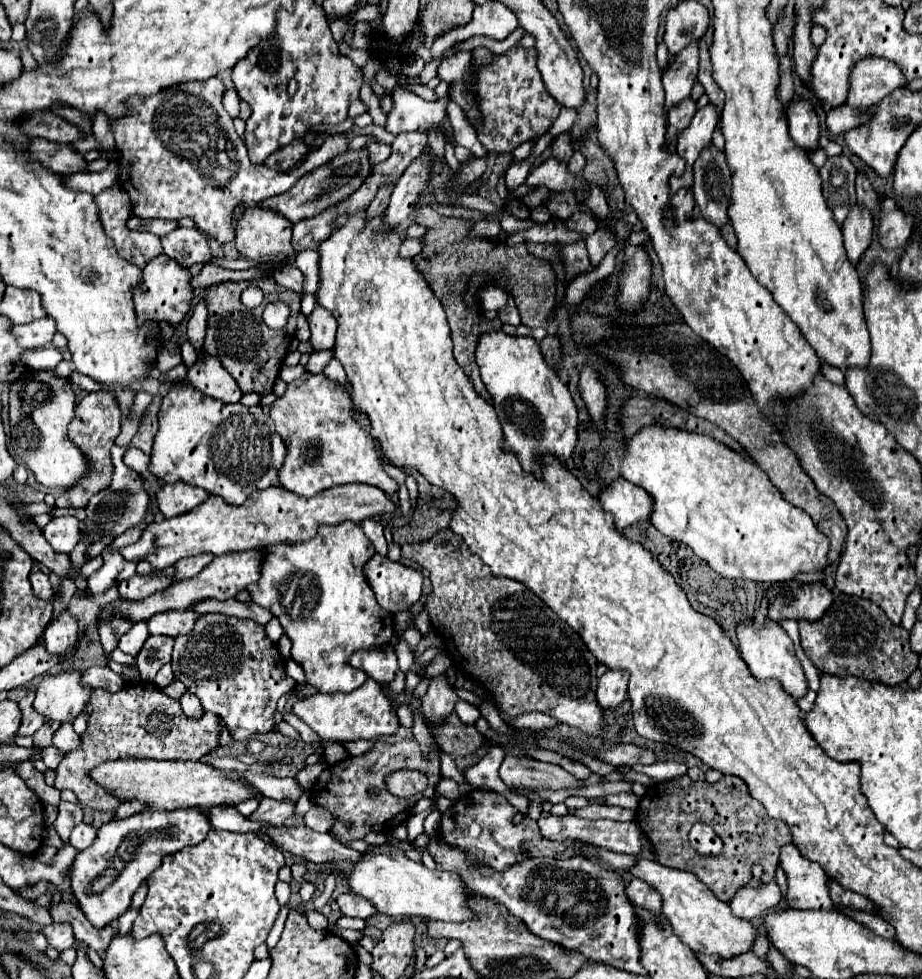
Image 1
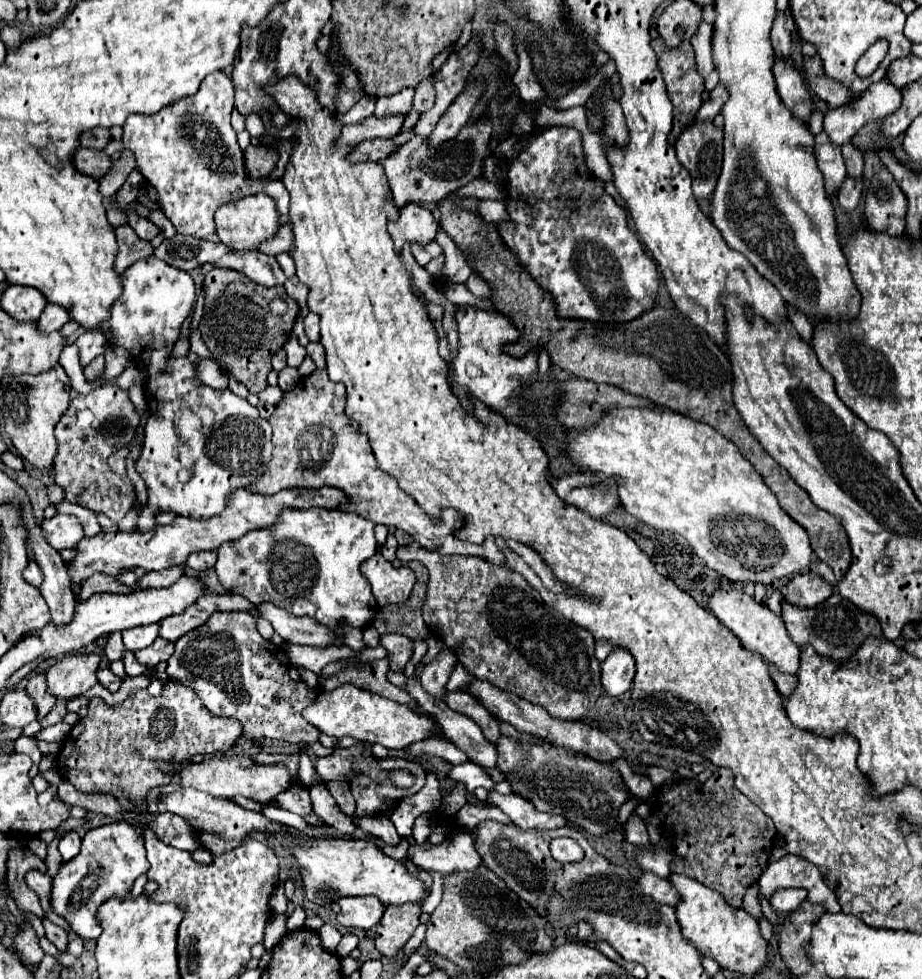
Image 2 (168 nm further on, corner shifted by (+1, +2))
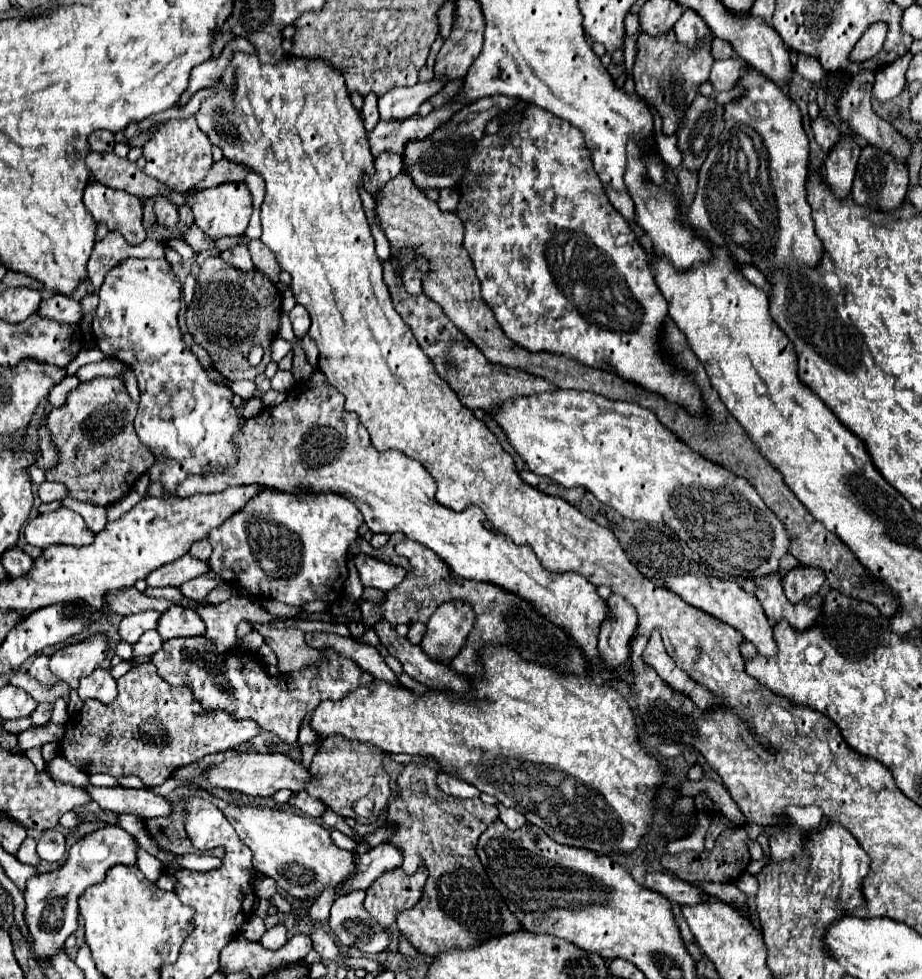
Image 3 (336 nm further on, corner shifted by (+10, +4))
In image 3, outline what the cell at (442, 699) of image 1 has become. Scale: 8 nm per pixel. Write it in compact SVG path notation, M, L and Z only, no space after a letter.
M458 599L442 603L428 621L428 631L420 647L432 661L450 663L452 657L464 647L462 643L466 643L472 623L474 615L468 603L460 603Z

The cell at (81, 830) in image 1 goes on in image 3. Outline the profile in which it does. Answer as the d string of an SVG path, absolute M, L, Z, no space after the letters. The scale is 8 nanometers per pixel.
M52 829L52 831L44 831L38 837L38 855L40 859L48 861L48 863L58 863L64 859L66 855L66 839L62 835L62 831Z

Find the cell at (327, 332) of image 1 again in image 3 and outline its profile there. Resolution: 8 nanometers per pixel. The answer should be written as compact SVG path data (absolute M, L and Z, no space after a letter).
M296 305L292 311L290 311L290 321L292 321L292 327L294 327L294 333L296 337L304 337L308 333L308 327L310 327L310 315L304 307Z

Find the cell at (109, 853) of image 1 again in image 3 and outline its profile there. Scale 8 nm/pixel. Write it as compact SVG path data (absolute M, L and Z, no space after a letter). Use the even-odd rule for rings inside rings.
M106 825L98 831L88 833L86 837L78 839L64 861L62 867L50 873L40 873L32 877L26 883L24 899L26 899L26 923L30 929L30 935L34 939L36 955L40 959L50 959L56 951L64 947L64 941L78 929L78 897L92 885L98 885L104 881L106 873L114 865L135 865L136 864L137 840L130 837L126 831L114 825ZM44 913L52 915L56 919L56 927L52 927L52 921L48 925L42 925Z

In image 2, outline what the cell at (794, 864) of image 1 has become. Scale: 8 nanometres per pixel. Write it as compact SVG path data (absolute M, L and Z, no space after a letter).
M787 888L775 891L773 897L769 899L773 909L779 913L789 913L795 911L807 898L807 890L801 888Z

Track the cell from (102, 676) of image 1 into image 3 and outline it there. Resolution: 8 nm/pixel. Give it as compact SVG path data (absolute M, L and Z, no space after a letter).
M94 669L92 675L80 679L78 687L80 699L100 699L102 703L112 703L116 699L116 681L108 669Z

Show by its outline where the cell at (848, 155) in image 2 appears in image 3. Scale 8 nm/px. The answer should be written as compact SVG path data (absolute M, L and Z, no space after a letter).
M818 117L812 121L812 129L814 129L814 137L816 143L824 149L824 151L832 151L836 139L840 139L840 131L834 127L834 123L830 123L826 117Z

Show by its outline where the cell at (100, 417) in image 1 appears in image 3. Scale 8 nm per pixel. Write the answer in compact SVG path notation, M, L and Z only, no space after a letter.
M94 377L86 383L80 383L68 393L66 403L58 409L52 409L46 419L50 439L58 451L58 465L46 469L46 479L64 483L68 489L68 497L86 501L90 505L108 507L110 503L120 501L132 491L136 479L152 465L152 453L144 449L144 445L136 439L136 431L132 427L134 417L136 405L130 401L120 377Z

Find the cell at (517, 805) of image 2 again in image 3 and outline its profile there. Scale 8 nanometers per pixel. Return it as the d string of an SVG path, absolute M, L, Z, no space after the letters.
M502 803L496 805L500 811L500 821L508 827L508 829L520 829L524 825L528 825L528 821L524 821L524 817L520 817L520 813L516 809L508 809Z

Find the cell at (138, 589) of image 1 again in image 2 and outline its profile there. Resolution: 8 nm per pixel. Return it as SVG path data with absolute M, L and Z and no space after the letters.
M179 565L179 567L169 567L169 569L163 569L163 571L149 571L145 577L139 579L139 585L143 589L149 589L149 587L169 587L173 585L181 575L185 573L185 567Z

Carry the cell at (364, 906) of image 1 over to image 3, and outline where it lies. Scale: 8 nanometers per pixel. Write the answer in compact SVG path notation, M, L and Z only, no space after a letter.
M350 891L338 895L330 909L330 929L342 945L356 945L368 953L384 951L388 933L364 911L366 891Z

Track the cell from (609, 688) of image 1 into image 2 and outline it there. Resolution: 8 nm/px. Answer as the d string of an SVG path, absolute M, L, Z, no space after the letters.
M621 647L613 649L601 665L603 689L613 697L621 695L631 687L633 677L635 677L633 655L627 649L621 649Z

